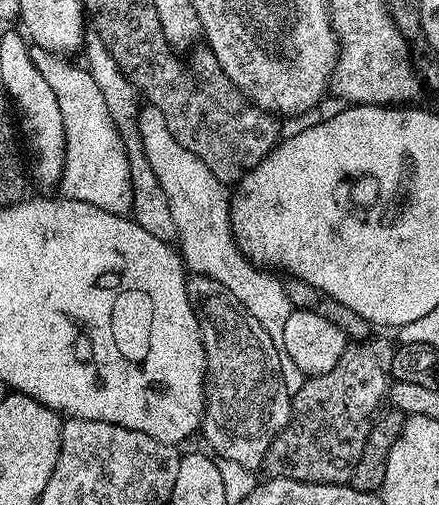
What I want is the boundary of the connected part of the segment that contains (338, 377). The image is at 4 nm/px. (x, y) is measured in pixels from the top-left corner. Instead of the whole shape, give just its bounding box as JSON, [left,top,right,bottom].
[265,330,397,483]

